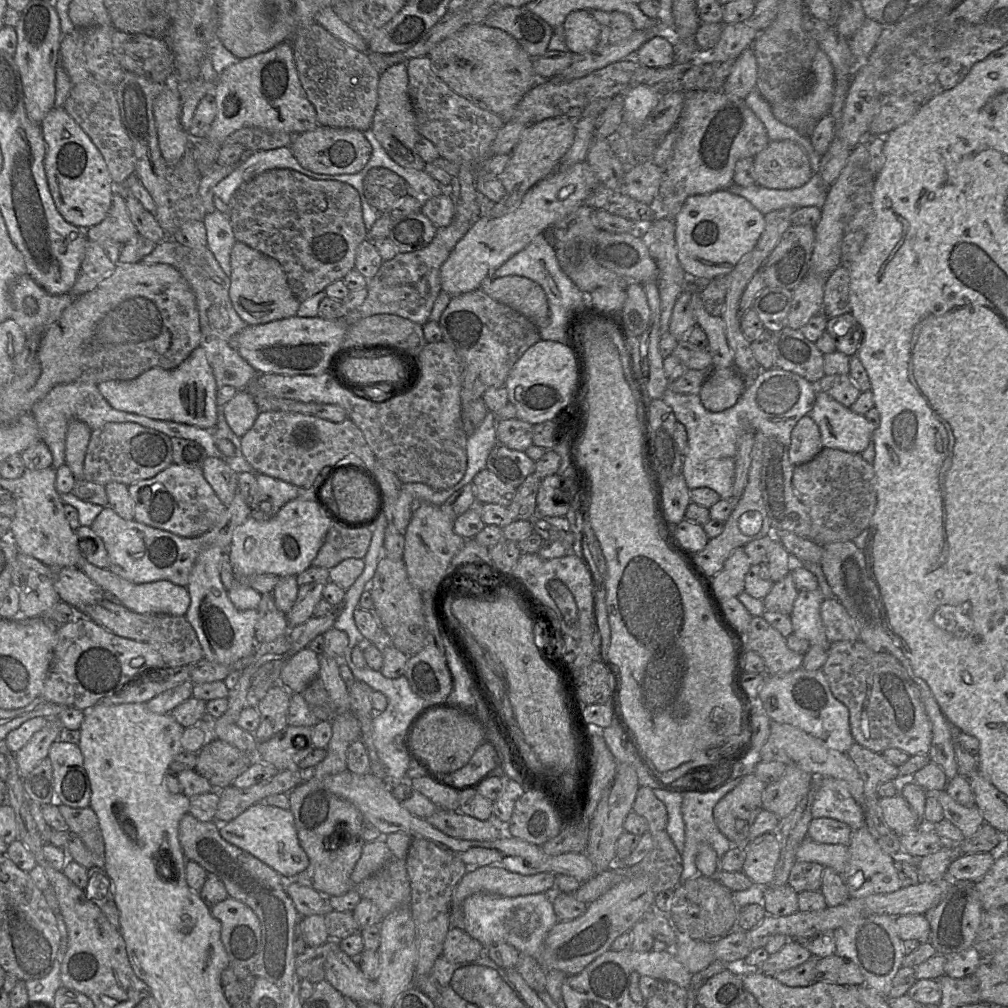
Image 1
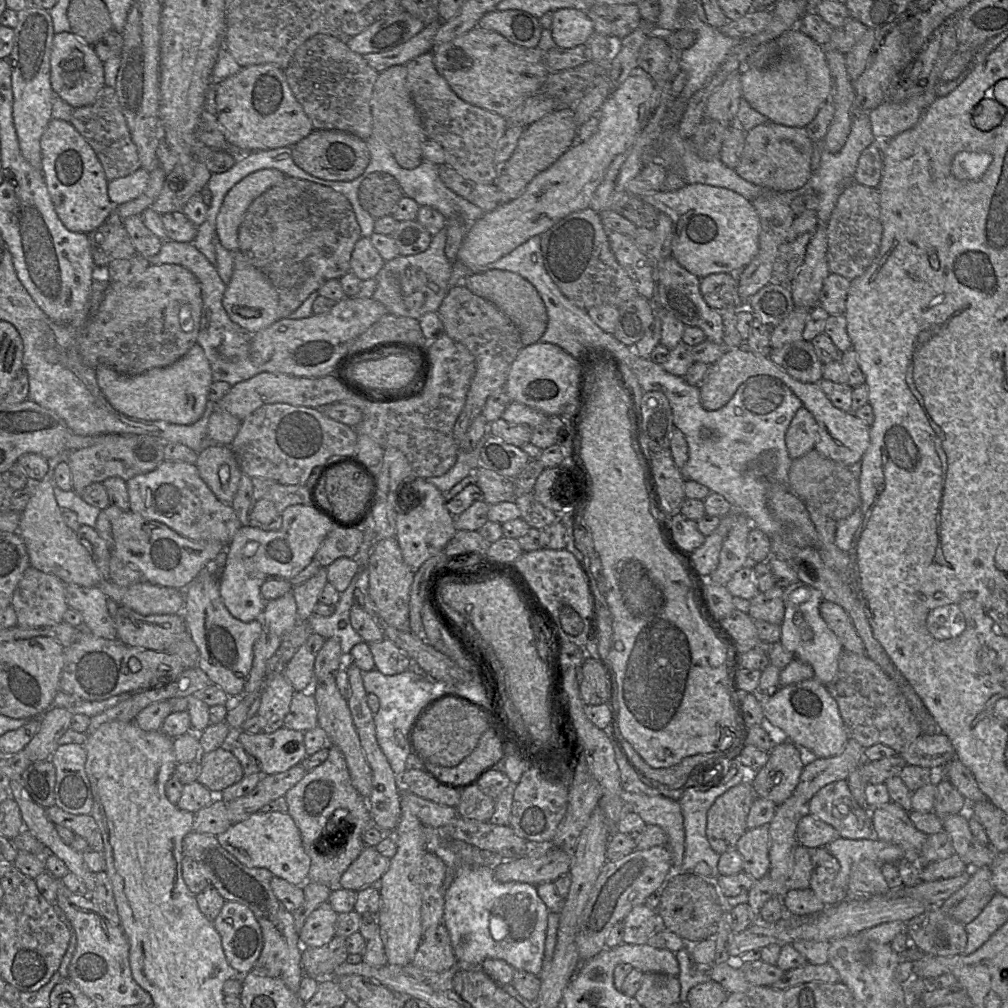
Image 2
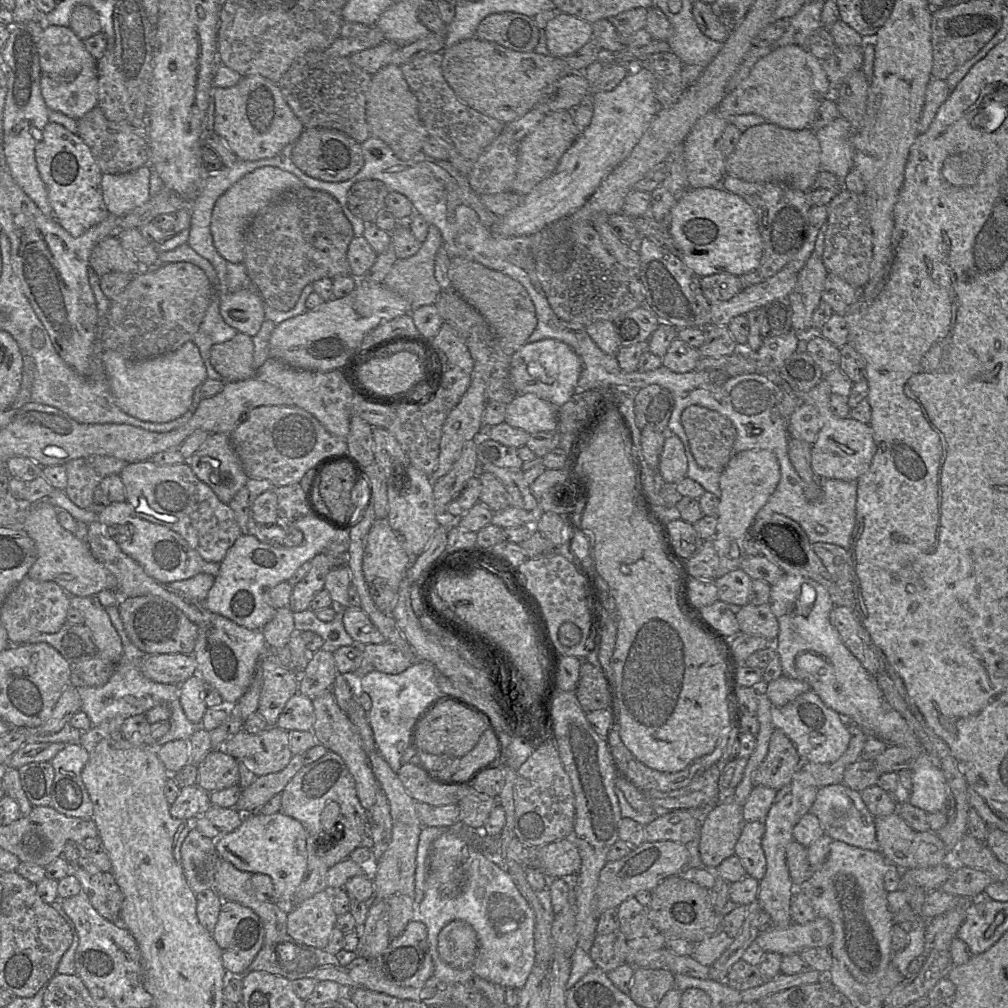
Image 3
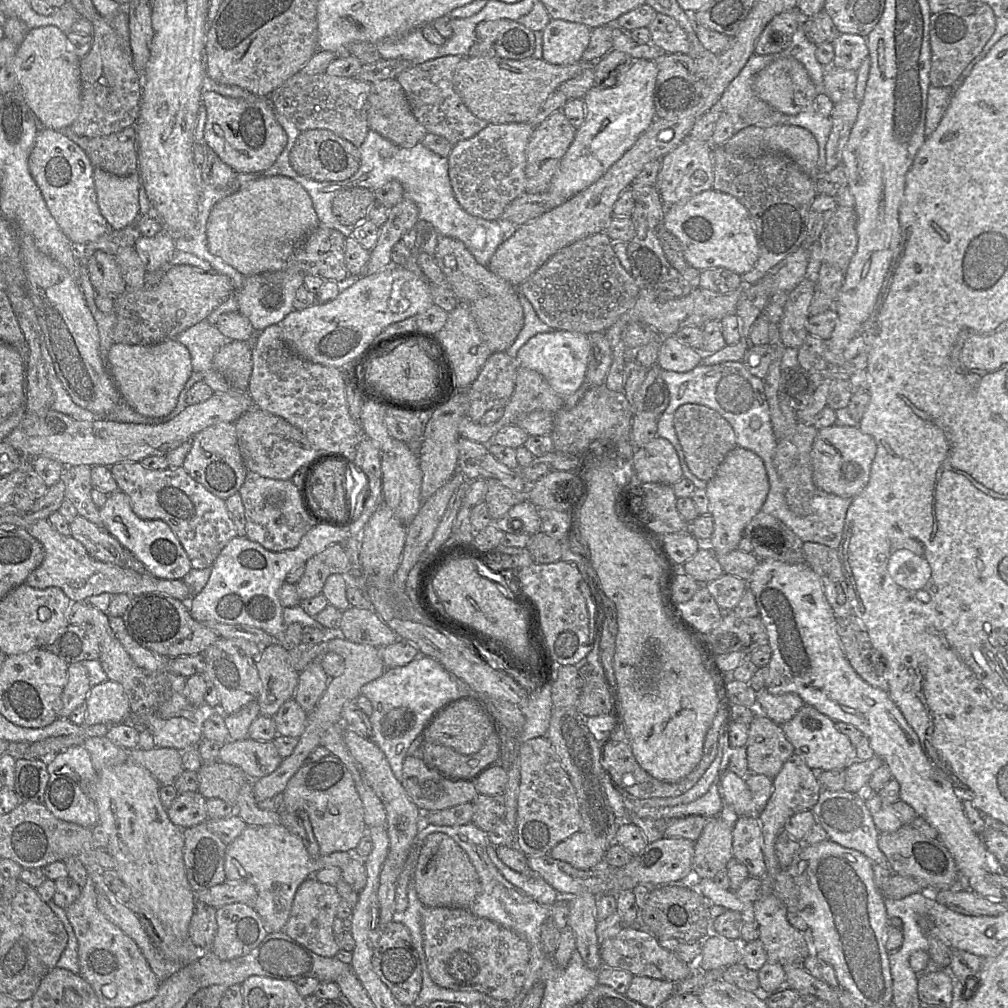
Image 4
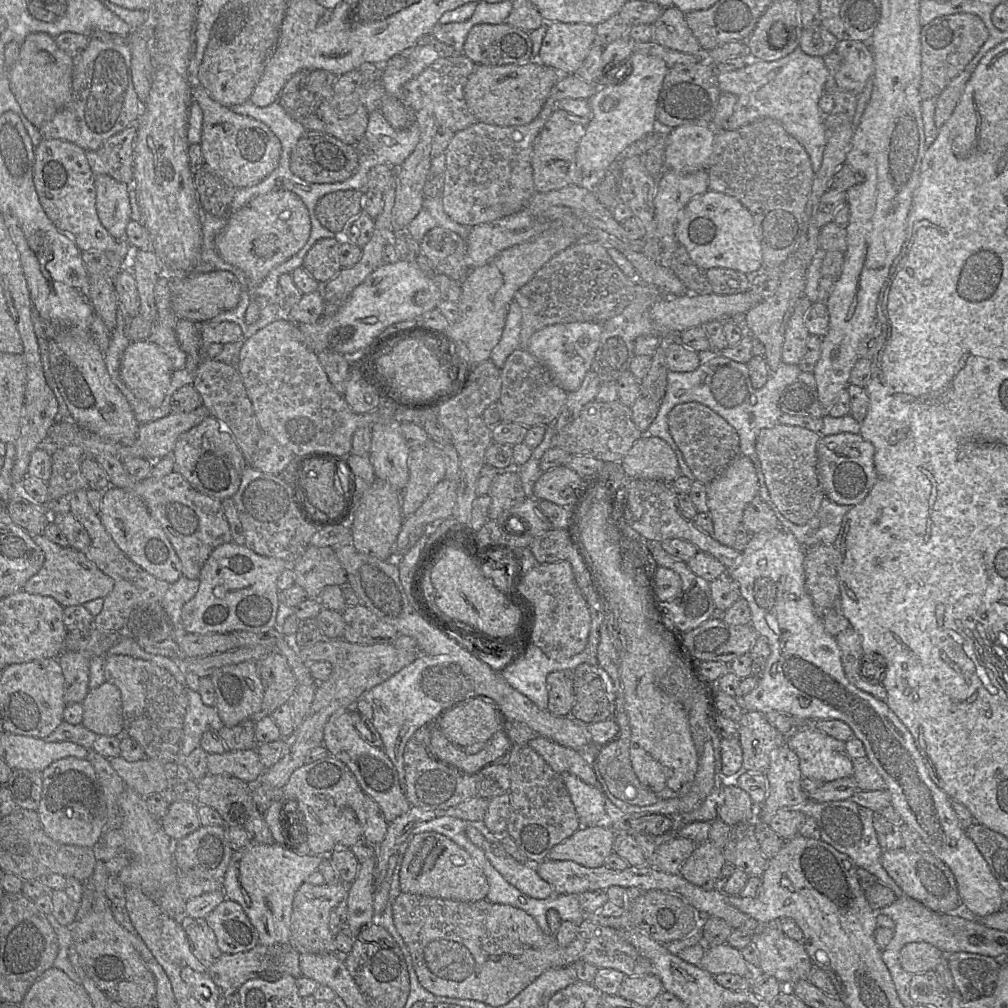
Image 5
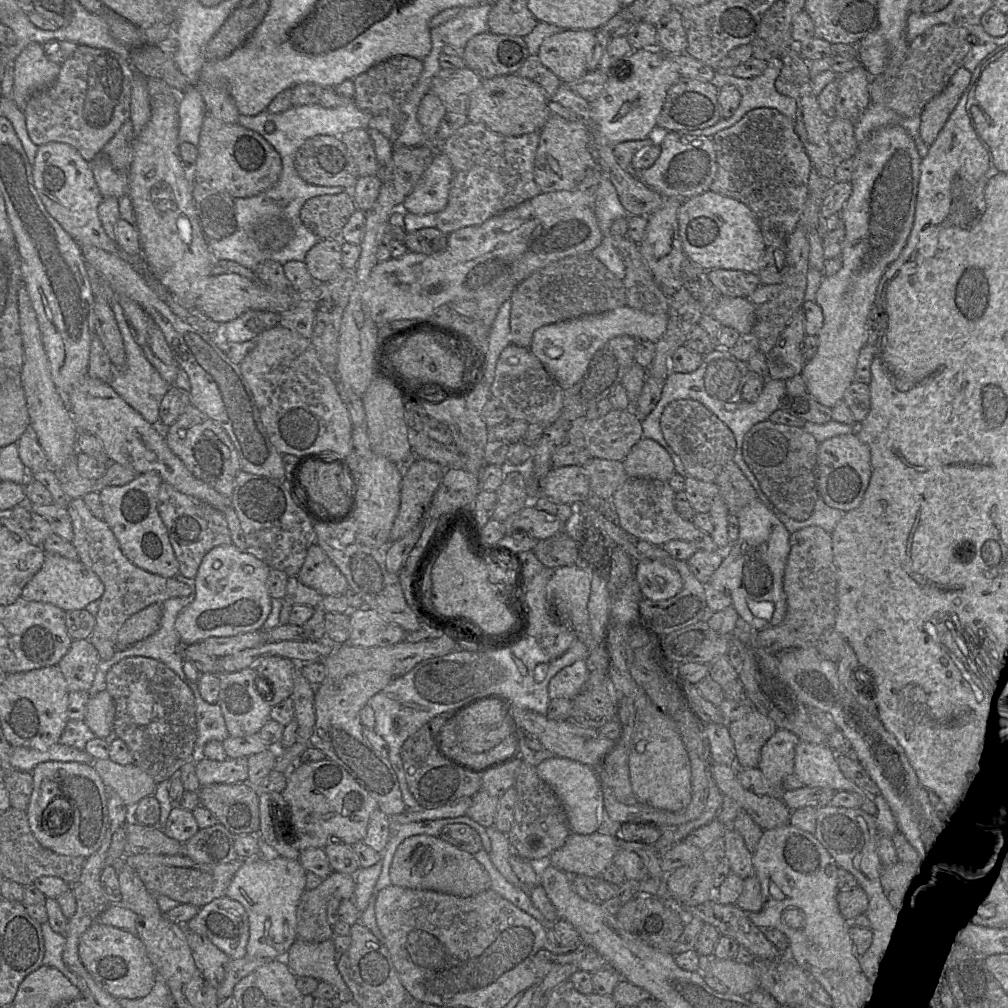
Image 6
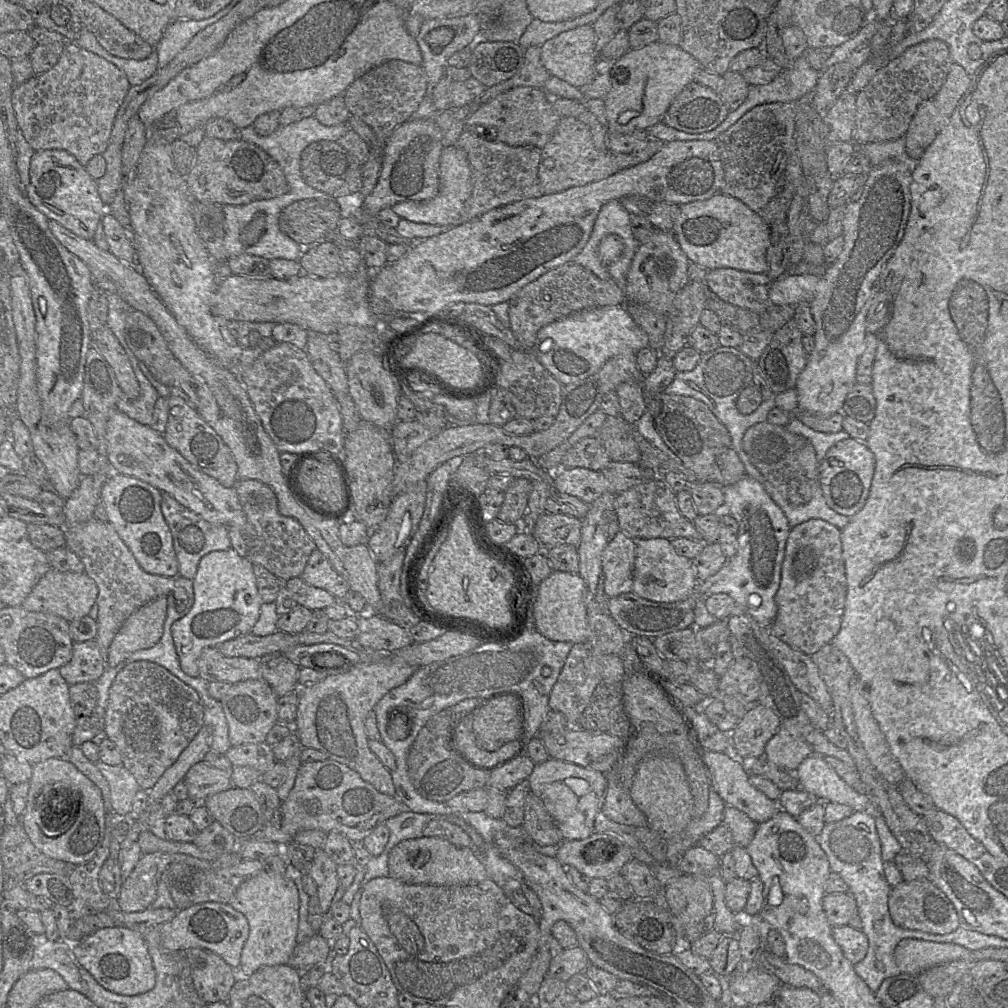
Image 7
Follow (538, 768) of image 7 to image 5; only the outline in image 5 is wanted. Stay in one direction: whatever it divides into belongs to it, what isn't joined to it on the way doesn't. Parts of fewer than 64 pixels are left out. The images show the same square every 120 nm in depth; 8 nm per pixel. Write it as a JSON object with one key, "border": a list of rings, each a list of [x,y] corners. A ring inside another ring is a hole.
{"border":[[[562,773],[561,776],[575,807],[581,827],[606,824],[605,799],[601,790],[586,784],[573,774]]]}

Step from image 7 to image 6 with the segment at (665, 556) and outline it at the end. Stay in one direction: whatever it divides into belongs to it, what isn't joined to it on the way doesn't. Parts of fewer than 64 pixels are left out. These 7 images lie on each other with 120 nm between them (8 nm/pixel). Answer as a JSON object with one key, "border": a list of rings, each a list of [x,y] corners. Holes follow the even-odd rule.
{"border":[[[645,559],[635,564],[636,579],[642,599],[652,601],[668,600],[676,596],[683,587],[677,570],[658,560]]]}

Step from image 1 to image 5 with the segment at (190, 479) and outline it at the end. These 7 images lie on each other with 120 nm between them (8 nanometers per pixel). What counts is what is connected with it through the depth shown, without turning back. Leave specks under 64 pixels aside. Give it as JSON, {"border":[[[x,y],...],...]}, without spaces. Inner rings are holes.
{"border":[[[102,453],[94,459],[106,472],[112,487],[131,489],[144,501],[150,514],[167,534],[181,561],[182,575],[185,577],[199,579],[201,569],[212,551],[232,541],[231,528],[223,511],[222,500],[198,491],[181,473],[173,471],[161,479],[147,477],[141,481],[135,481],[119,458]]]}

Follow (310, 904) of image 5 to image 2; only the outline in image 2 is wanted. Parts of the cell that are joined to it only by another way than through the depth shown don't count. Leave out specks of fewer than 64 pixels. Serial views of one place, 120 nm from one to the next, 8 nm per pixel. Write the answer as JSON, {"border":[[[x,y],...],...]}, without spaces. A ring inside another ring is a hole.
{"border":[[[328,901],[314,909],[306,918],[301,931],[298,933],[303,948],[322,947],[328,944],[336,935],[336,920],[337,913]]]}

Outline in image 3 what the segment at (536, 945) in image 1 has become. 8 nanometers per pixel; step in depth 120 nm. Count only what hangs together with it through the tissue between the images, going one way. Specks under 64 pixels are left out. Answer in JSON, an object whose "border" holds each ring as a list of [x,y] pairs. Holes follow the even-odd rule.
{"border":[[[453,825],[432,844],[432,854],[452,858],[462,868],[461,892],[455,897],[442,896],[427,876],[424,896],[417,908],[417,918],[427,928],[427,941],[434,963],[433,977],[441,982],[458,983],[475,975],[507,989],[522,989],[535,964],[535,913],[521,895],[506,869],[487,859],[480,851],[481,831]],[[453,920],[469,923],[477,933],[478,952],[471,968],[457,970],[446,964],[437,951],[440,930]]]}

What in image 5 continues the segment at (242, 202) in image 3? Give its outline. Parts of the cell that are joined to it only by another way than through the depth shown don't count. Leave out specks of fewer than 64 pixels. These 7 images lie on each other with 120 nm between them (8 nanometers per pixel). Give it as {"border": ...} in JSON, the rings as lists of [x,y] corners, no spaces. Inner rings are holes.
{"border":[[[278,189],[278,190],[273,190],[267,194],[257,196],[254,199],[252,199],[247,205],[242,207],[241,209],[235,212],[230,212],[227,216],[226,225],[222,228],[222,230],[215,237],[215,247],[216,247],[216,251],[218,255],[225,262],[239,268],[246,274],[246,276],[249,278],[249,280],[252,283],[253,296],[254,296],[254,288],[267,276],[267,274],[274,267],[287,261],[288,259],[290,259],[292,256],[294,256],[297,252],[299,252],[303,248],[303,246],[306,244],[310,236],[310,231],[311,231],[311,221],[310,221],[309,211],[306,205],[301,200],[301,198],[297,194],[289,190]]]}

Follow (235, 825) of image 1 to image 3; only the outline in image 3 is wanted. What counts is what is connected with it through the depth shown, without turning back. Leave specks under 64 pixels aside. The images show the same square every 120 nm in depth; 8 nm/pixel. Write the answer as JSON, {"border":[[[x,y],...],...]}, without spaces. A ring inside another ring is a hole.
{"border":[[[281,811],[271,815],[263,815],[260,812],[245,814],[240,826],[216,840],[215,844],[219,856],[233,864],[238,870],[268,875],[274,885],[275,904],[285,912],[289,913],[292,910],[295,892],[303,879],[308,864],[307,832],[299,821]]]}

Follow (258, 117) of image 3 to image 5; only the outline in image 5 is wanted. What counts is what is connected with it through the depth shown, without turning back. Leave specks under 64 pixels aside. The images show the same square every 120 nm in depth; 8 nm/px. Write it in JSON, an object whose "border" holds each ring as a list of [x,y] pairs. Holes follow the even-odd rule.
{"border":[[[196,83],[192,86],[191,94],[203,114],[200,146],[204,165],[236,189],[253,186],[275,170],[281,156],[281,143],[266,124],[236,114],[213,100]]]}

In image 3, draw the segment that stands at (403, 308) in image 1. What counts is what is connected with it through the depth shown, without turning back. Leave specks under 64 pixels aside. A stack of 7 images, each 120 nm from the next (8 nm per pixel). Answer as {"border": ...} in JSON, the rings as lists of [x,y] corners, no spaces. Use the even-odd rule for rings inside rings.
{"border":[[[429,225],[427,237],[417,253],[406,259],[397,259],[382,282],[406,298],[412,310],[434,304],[442,291],[434,276],[435,258],[441,246],[441,232]]]}

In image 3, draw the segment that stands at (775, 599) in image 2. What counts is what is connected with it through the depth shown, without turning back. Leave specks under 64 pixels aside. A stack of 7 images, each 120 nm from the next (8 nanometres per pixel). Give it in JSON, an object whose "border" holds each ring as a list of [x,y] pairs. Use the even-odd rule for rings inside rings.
{"border":[[[769,603],[755,606],[746,604],[736,613],[739,633],[758,635],[774,642],[779,634],[779,623]]]}

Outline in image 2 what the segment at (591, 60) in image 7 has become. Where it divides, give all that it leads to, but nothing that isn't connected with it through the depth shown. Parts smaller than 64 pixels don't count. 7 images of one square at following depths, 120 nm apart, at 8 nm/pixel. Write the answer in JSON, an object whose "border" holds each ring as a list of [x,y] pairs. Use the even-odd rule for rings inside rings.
{"border":[[[563,8],[554,12],[551,33],[558,48],[585,47],[594,32],[593,22],[585,11]]]}

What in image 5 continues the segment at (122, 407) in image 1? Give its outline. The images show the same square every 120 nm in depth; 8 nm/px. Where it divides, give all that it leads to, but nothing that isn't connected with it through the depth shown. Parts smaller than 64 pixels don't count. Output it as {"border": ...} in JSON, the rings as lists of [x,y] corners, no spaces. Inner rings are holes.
{"border":[[[152,341],[130,342],[121,359],[121,377],[136,397],[159,407],[175,371],[165,351]]]}

